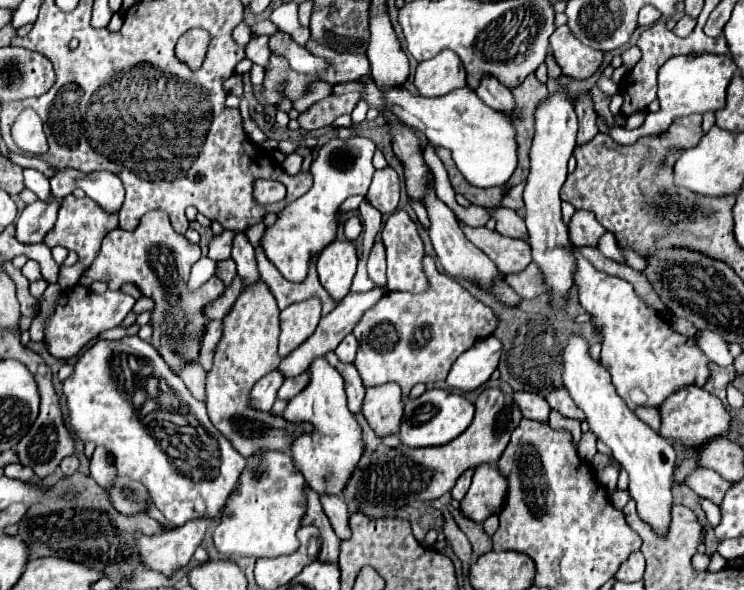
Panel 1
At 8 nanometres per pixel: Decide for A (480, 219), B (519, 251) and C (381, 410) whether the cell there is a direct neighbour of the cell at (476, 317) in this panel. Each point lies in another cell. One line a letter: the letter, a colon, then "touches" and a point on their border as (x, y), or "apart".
A: apart
B: apart
C: touches (389, 382)

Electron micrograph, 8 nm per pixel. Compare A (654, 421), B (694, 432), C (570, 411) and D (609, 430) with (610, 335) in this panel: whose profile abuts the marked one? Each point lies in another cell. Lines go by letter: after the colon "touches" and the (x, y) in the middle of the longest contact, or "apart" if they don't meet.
A: touches (647, 406)
B: touches (679, 390)
C: apart
D: touches (614, 387)

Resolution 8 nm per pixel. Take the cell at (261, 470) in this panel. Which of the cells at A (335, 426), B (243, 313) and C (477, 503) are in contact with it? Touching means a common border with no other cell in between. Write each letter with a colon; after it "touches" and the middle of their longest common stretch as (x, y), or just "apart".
A: touches (296, 468)
B: touches (268, 449)
C: apart

